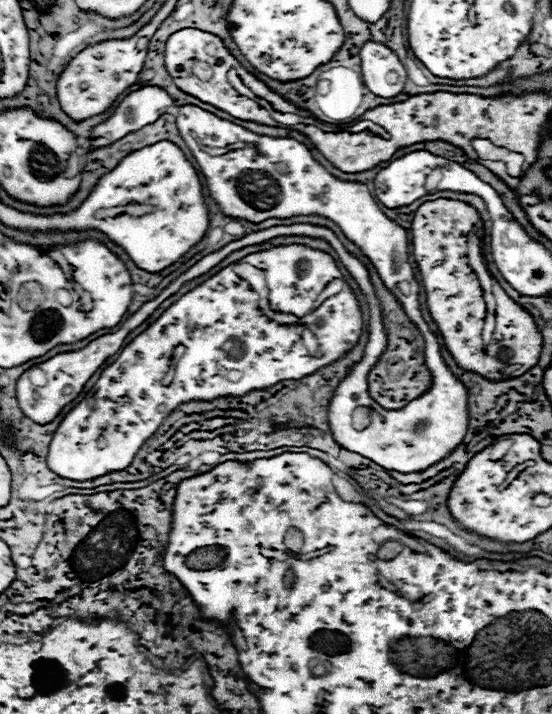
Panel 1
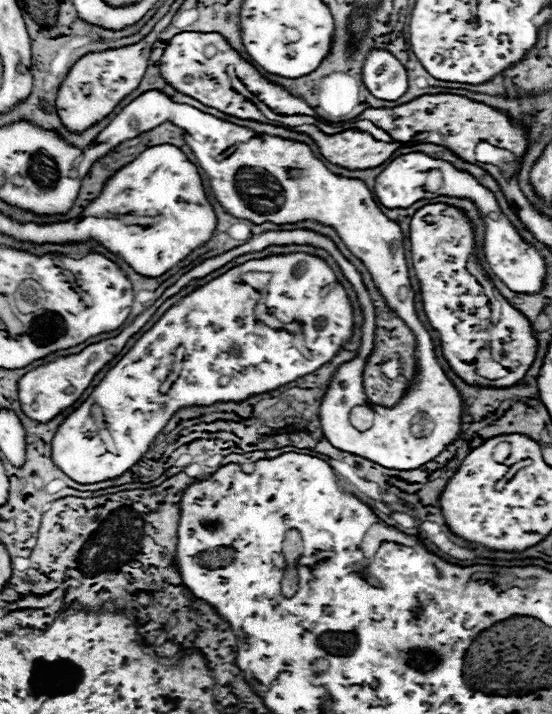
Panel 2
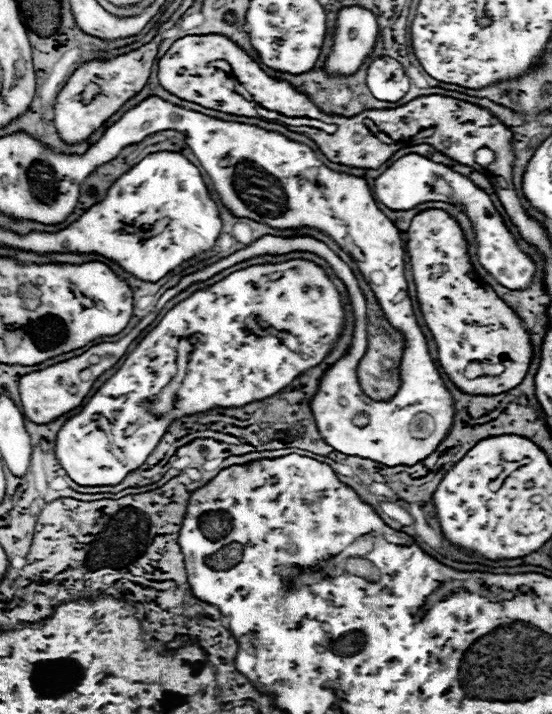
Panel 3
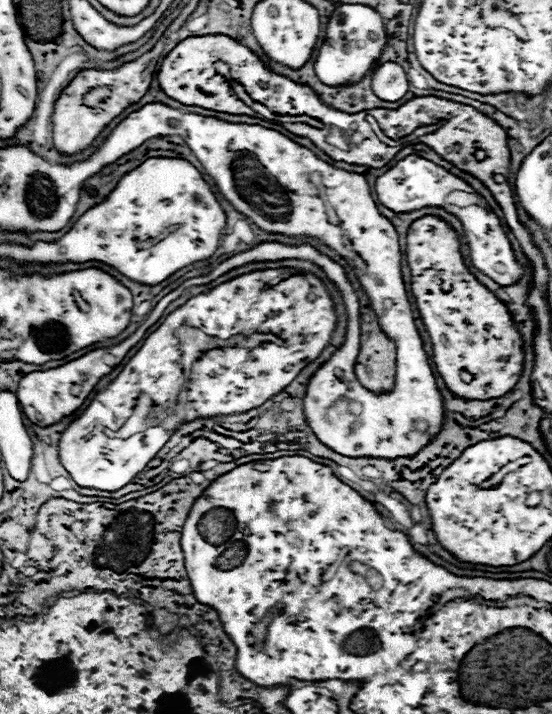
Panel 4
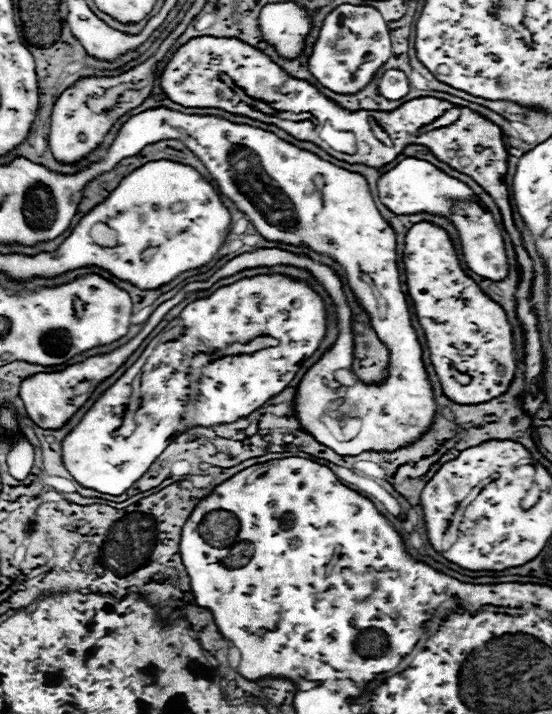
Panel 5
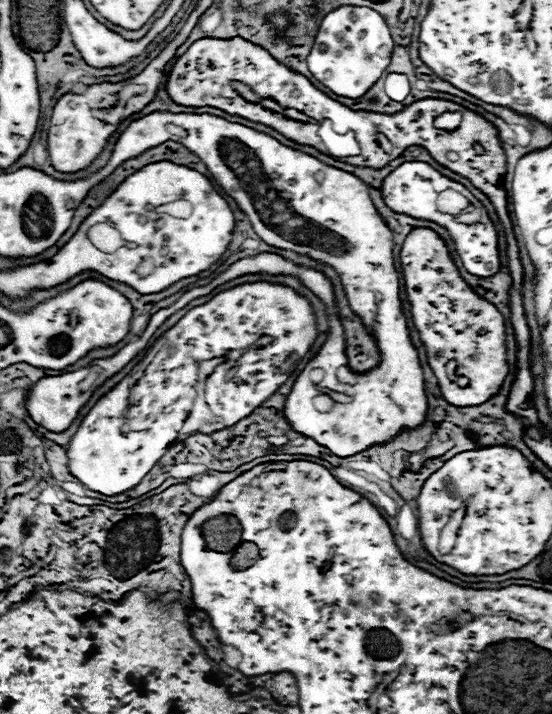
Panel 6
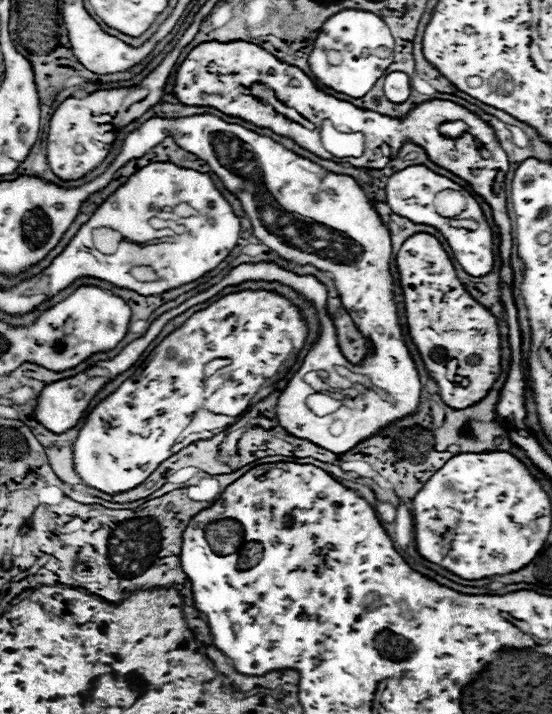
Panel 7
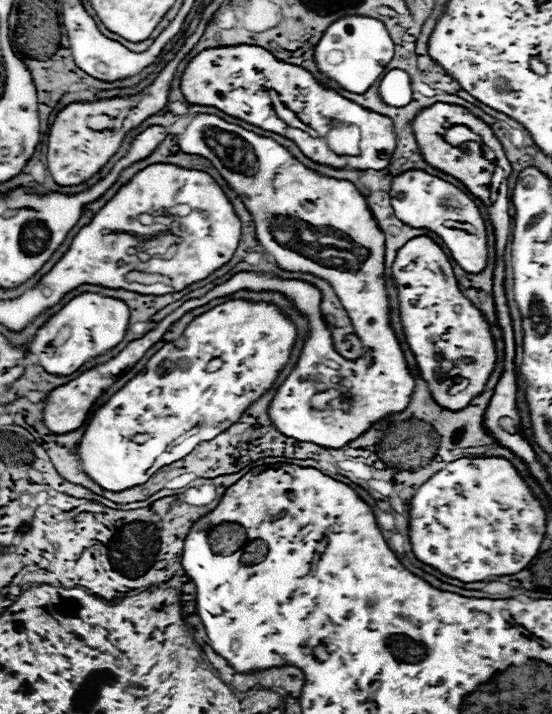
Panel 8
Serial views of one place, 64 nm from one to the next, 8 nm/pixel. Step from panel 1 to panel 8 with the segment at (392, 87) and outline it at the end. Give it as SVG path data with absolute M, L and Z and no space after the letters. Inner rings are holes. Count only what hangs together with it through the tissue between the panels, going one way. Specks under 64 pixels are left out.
M394 68L394 70L386 72L380 78L378 94L380 94L382 102L388 104L388 106L394 106L394 108L408 106L412 102L410 76L404 70L400 70L400 68Z

